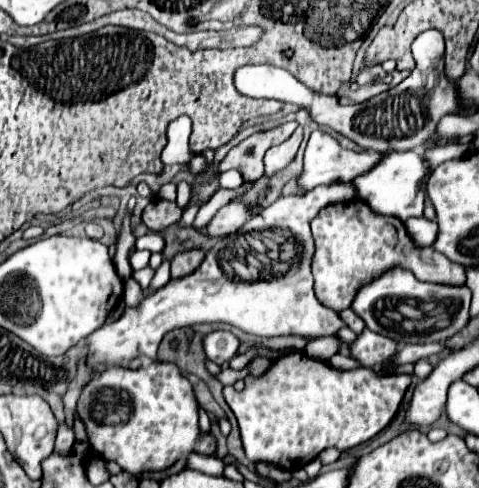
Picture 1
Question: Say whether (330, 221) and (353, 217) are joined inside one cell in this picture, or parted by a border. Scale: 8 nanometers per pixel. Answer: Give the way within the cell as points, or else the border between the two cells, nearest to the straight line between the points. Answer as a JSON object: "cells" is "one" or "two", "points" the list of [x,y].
{"cells":"one","points":[[343,225]]}

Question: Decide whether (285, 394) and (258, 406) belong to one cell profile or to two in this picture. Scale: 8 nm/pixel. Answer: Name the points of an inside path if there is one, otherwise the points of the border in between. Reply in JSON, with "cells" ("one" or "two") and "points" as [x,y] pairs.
{"cells":"one","points":[[269,400]]}

